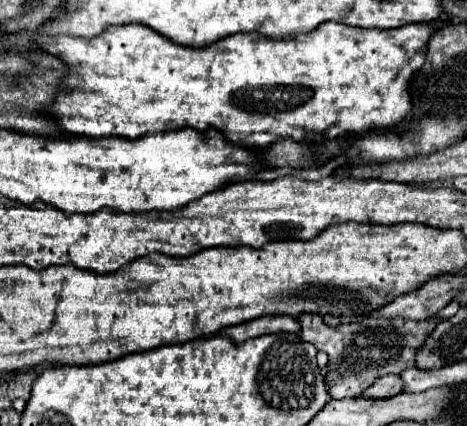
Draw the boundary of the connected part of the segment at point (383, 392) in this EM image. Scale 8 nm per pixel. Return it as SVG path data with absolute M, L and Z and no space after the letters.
M386 376L386 378L378 378L378 382L374 382L370 388L366 388L362 392L362 398L390 398L402 392L402 382L398 376Z

